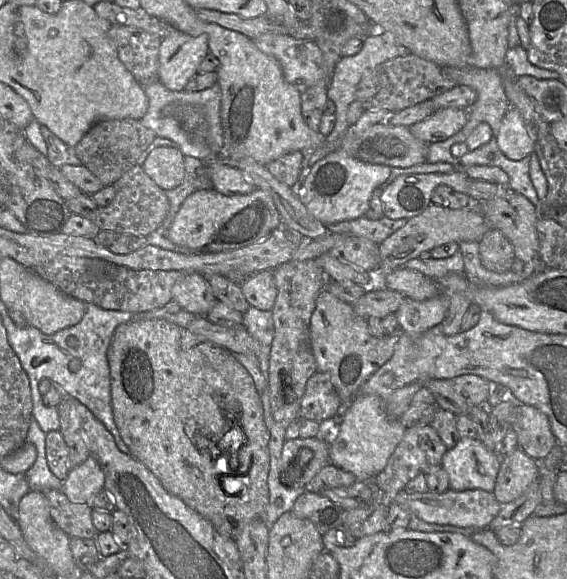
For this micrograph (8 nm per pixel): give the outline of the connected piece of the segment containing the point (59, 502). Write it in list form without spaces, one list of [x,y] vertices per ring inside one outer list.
[[[48,489],[43,492],[48,500],[50,515],[56,525],[68,536],[95,539],[99,533],[92,522],[90,503],[71,502],[62,490]]]

